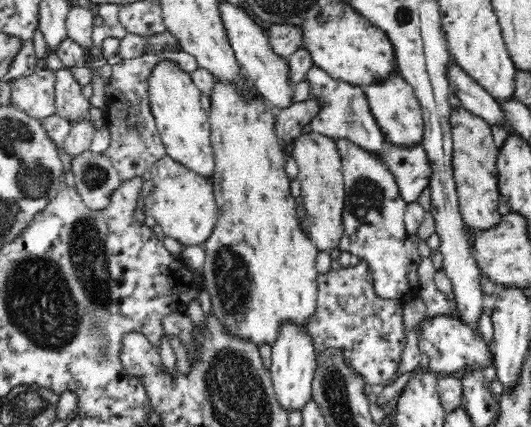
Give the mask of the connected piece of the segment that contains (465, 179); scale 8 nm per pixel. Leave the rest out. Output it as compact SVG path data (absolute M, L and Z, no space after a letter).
M465 107L453 108L450 116L453 125L453 177L458 194L459 212L465 226L469 229L487 232L503 222L503 214L499 214L499 204L505 197L499 189L496 161L499 150L494 147L492 128L489 123L473 114Z

